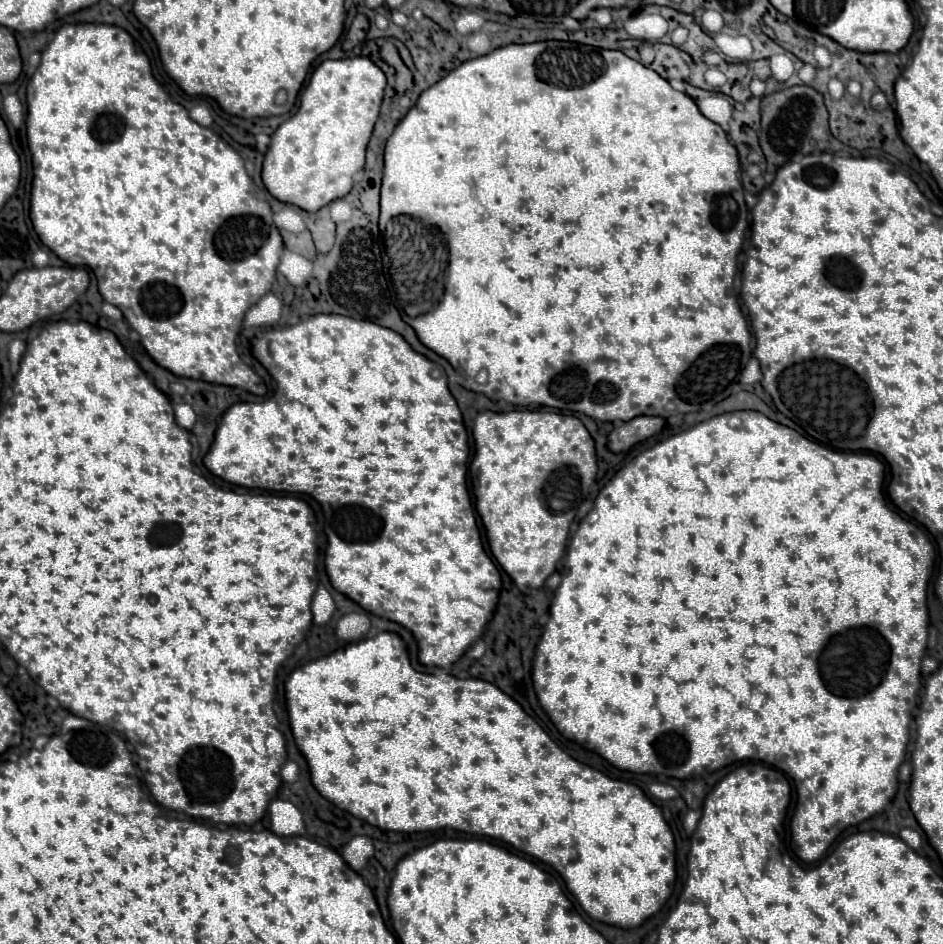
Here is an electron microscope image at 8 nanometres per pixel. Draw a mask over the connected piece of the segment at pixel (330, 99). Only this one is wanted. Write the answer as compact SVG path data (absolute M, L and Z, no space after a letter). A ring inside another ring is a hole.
M368 58L324 60L302 90L298 112L272 134L262 164L266 190L276 200L306 212L318 212L332 200L344 198L352 190L354 174L364 168L364 154L380 112L384 88L384 72Z

